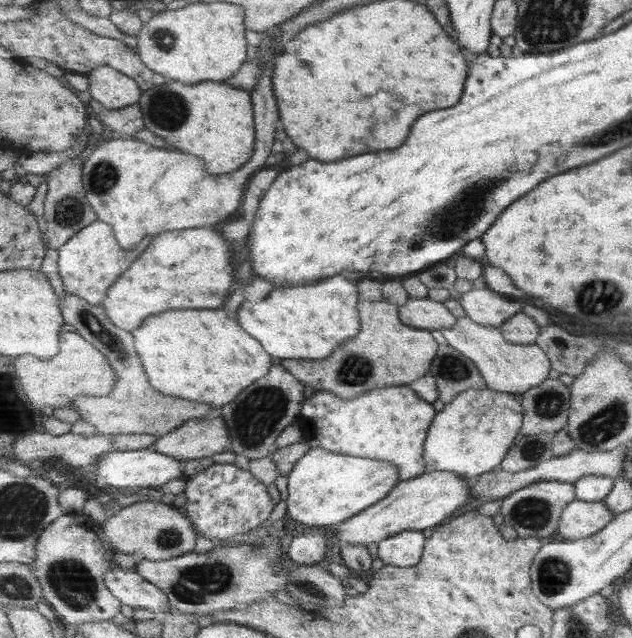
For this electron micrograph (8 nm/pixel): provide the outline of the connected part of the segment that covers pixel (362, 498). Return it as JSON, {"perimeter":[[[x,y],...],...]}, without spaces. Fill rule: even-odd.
{"perimeter":[[[313,448],[301,456],[288,476],[287,513],[308,526],[333,526],[378,504],[400,482],[399,468],[390,461],[333,453]]]}

